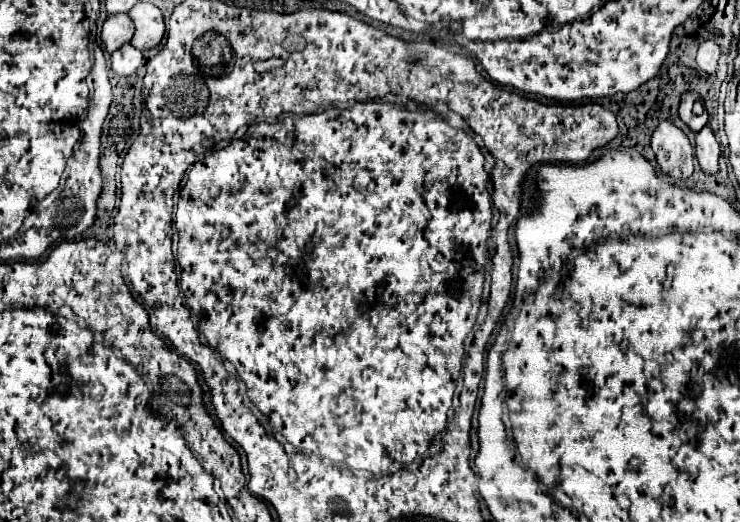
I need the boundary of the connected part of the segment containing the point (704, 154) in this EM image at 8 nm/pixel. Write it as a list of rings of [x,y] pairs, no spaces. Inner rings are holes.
[[[703,126],[695,134],[695,154],[701,164],[701,168],[709,174],[717,174],[719,170],[719,142],[715,140],[715,134],[709,126]]]

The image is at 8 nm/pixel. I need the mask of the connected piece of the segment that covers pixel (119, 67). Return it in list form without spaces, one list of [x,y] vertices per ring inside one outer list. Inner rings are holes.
[[[125,44],[123,48],[111,54],[111,68],[117,76],[131,76],[137,72],[141,64],[143,64],[143,54],[131,44]]]

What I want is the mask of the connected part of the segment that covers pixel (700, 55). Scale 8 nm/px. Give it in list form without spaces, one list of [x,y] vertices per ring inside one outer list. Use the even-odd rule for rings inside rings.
[[[713,40],[701,42],[699,52],[697,52],[697,64],[699,64],[699,68],[703,72],[707,72],[707,74],[715,74],[715,70],[717,70],[715,64],[719,62],[719,54],[721,54],[721,50],[719,50],[717,42],[713,42]]]

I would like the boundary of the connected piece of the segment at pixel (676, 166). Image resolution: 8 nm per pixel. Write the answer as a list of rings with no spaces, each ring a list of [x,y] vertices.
[[[671,120],[659,122],[651,136],[651,148],[665,174],[677,180],[693,174],[693,148],[689,138]]]

